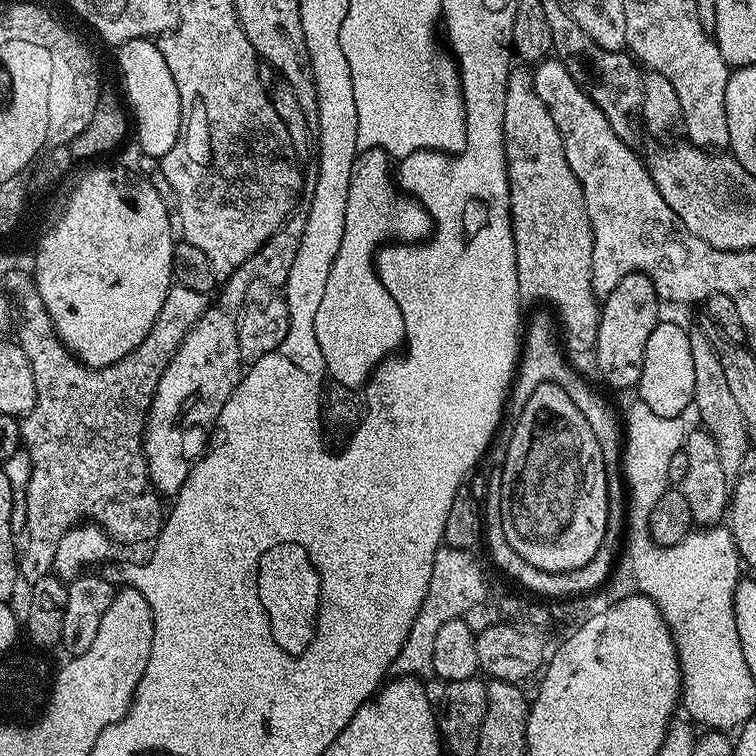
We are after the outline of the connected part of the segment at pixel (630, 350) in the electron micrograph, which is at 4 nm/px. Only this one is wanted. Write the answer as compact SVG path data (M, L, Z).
M645 272L626 274L626 278L622 278L622 282L618 282L618 286L614 286L614 290L610 290L610 294L603 297L596 322L594 361L596 360L597 366L600 367L605 382L612 388L635 389L639 385L642 374L642 358L646 354L646 338L650 338L654 326L661 323L662 320L660 296L656 293L656 284L657 281L653 277L647 276Z

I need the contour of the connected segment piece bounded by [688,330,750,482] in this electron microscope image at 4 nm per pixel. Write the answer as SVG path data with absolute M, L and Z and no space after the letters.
M695 330L689 331L688 337L690 354L694 354L694 408L695 411L700 411L699 423L711 433L714 444L718 446L718 462L722 462L722 474L726 474L726 478L732 482L745 467L744 455L750 451L746 422L742 418L742 410L738 410L738 402L734 402L734 397L730 394L722 362L718 362L716 344Z

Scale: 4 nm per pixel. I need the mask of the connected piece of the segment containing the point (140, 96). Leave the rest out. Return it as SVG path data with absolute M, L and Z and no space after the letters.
M155 39L131 40L119 45L118 52L120 52L120 76L124 79L123 95L126 97L131 119L134 121L134 136L136 132L136 140L140 143L139 151L163 158L180 137L180 99L178 86L174 86L174 74L170 74L170 66L166 66L166 58Z

